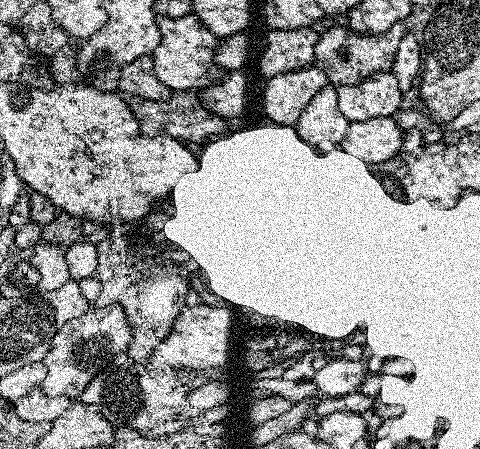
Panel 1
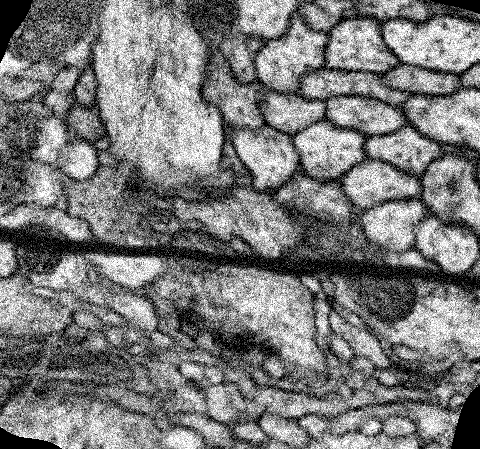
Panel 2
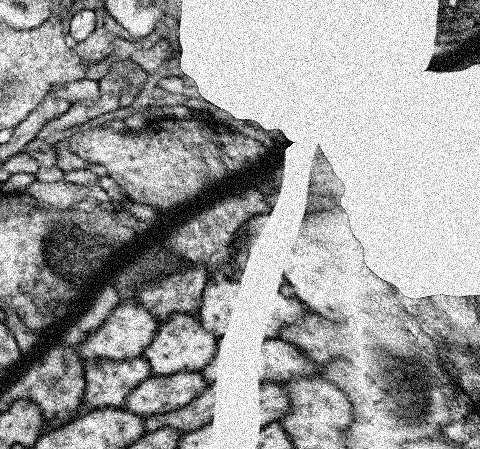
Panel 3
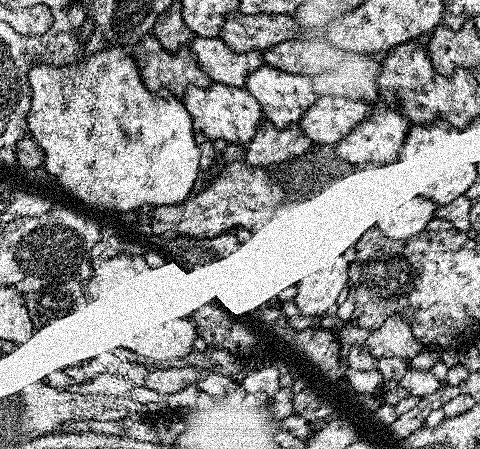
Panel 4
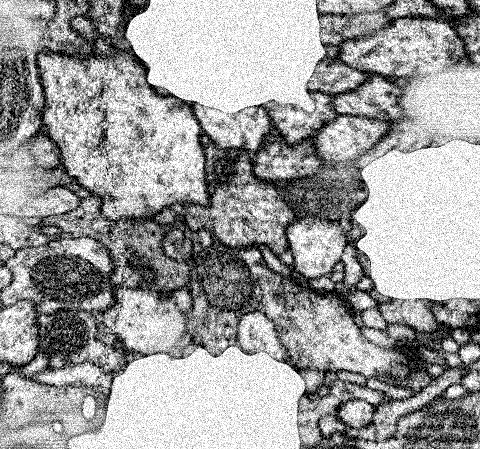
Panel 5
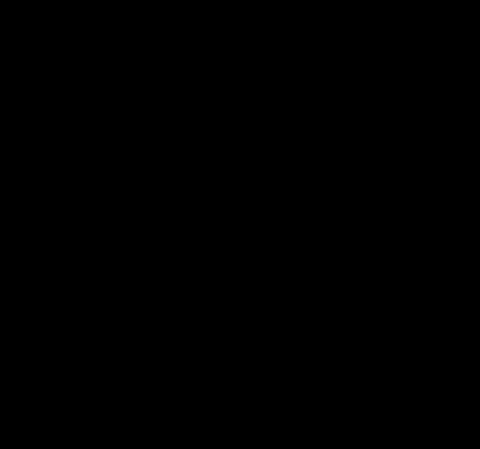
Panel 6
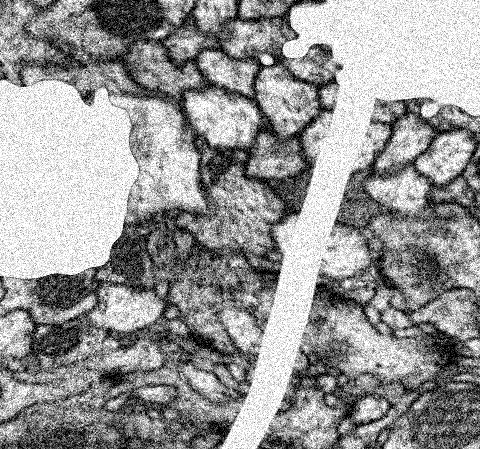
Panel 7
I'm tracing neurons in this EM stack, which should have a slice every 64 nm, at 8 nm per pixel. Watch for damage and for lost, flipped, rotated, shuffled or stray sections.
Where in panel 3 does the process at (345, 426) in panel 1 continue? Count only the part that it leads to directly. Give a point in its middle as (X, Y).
(137, 18)

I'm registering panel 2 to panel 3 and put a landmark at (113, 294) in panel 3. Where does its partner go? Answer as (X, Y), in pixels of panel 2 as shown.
(367, 222)

